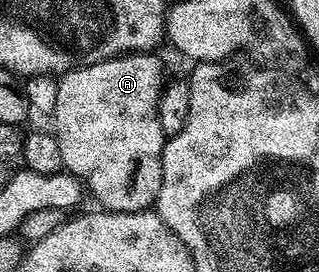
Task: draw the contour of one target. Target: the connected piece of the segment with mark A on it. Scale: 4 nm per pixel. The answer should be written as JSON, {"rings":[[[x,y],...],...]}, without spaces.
{"rings":[[[157,53],[121,54],[100,64],[69,70],[57,79],[56,108],[52,133],[60,144],[60,160],[65,173],[84,183],[85,189],[98,201],[97,205],[111,212],[149,210],[158,201],[162,179],[162,148],[166,135],[160,128],[158,101],[162,96],[162,62]]]}

